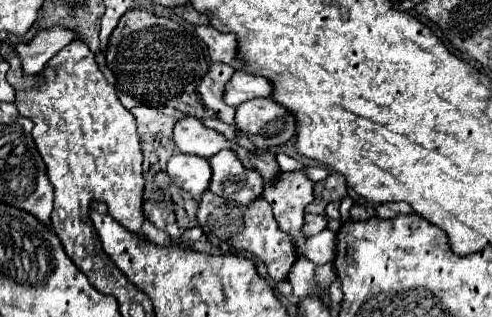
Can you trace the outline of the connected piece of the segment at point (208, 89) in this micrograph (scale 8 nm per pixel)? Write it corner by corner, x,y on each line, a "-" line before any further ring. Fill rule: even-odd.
210,63
208,73
200,81
200,97
204,105
212,109
218,115
218,119
230,125
234,125
234,107
228,107
222,101
222,91
224,91
228,77
232,77
232,73
234,73
234,67
226,63

